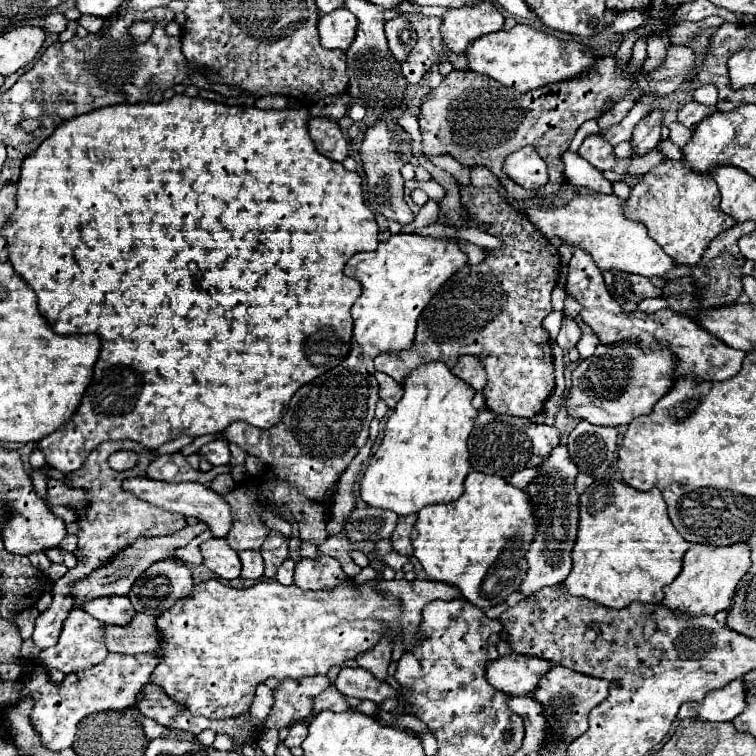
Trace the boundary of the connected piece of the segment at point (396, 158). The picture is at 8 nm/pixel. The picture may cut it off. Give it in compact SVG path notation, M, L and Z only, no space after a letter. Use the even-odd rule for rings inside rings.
M379 120L367 128L361 144L361 160L367 172L367 198L377 212L381 212L387 220L395 220L399 224L409 224L415 218L403 198L405 180L401 176L401 166L407 162L405 156L411 156L411 138L399 124Z

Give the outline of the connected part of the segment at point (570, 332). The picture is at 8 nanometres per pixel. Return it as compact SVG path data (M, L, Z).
M563 316L563 326L561 326L561 330L559 330L557 344L559 344L563 350L569 350L569 348L573 348L573 346L577 344L579 336L581 336L581 330L579 330L575 318Z

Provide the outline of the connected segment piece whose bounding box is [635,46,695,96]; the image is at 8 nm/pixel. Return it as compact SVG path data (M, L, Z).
M669 46L665 64L653 74L635 76L635 82L643 92L657 92L659 96L671 94L693 72L695 52L687 46Z

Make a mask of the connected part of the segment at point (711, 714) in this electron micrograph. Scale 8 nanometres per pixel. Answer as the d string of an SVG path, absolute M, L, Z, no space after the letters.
M735 680L725 690L715 690L703 702L685 702L677 718L703 718L709 722L735 720L745 710L745 682Z

